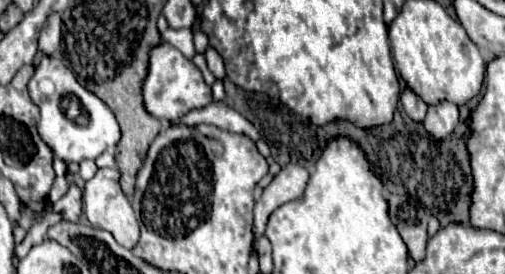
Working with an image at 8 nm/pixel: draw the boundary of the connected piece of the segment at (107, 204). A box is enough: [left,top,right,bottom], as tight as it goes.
[83,169,139,249]

